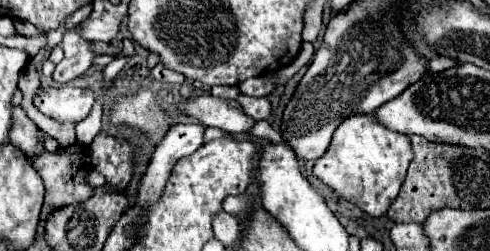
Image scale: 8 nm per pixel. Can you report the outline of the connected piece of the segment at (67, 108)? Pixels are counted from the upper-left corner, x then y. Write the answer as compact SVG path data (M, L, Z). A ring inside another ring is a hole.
M40 88L34 96L34 106L46 114L48 118L66 124L66 122L82 122L94 106L94 90L92 88Z

